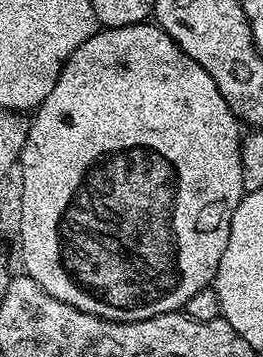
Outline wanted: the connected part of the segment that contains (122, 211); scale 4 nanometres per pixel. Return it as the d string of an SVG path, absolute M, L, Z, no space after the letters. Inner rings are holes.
M146 21L135 25L106 27L94 31L92 37L87 41L83 41L83 45L79 45L79 49L75 49L75 53L71 53L71 57L66 61L64 69L59 73L59 81L55 81L55 89L51 89L51 93L47 93L47 97L41 102L40 107L37 108L31 122L28 124L28 135L19 160L23 169L23 217L21 218L19 238L21 238L21 263L25 266L22 267L24 274L30 275L44 291L51 293L51 297L55 297L83 313L91 313L104 319L110 319L112 323L143 321L163 313L181 311L185 303L191 301L191 297L195 297L195 293L199 293L199 289L210 286L217 278L220 258L223 257L228 243L228 235L231 233L232 215L235 213L236 207L241 203L243 196L243 173L241 172L242 134L242 124L235 112L227 105L225 95L219 93L219 85L215 85L211 73L207 73L207 69L203 69L203 65L196 63L190 55L183 53L180 45L163 28Z

